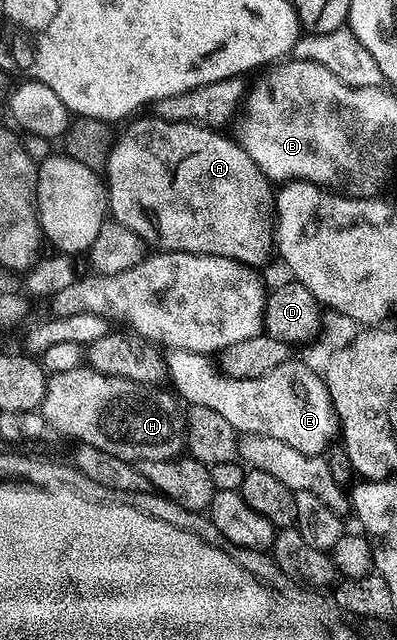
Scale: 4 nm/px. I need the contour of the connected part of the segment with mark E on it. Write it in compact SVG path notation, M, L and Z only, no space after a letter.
M173 348L165 357L170 387L180 401L221 414L240 434L278 438L293 450L301 450L301 454L323 456L331 438L340 431L326 379L298 364L298 359L292 358L264 376L239 378L227 375L206 352Z

